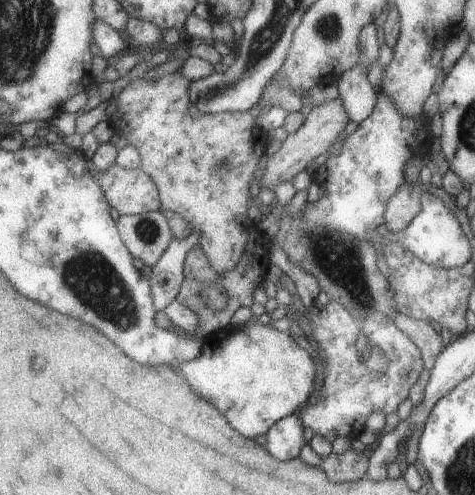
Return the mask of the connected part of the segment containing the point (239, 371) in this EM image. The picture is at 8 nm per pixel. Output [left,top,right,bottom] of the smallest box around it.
[180,319,316,439]

